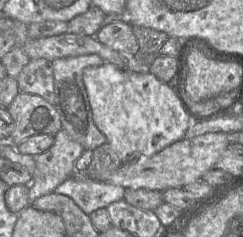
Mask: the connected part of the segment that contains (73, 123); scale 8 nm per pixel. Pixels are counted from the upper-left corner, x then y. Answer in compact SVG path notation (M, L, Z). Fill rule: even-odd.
M97 54L58 58L51 61L54 77L54 107L56 108L62 128L70 137L82 145L85 150L94 150L106 143L106 137L96 127L83 83L83 71L87 67L102 65L104 60Z

